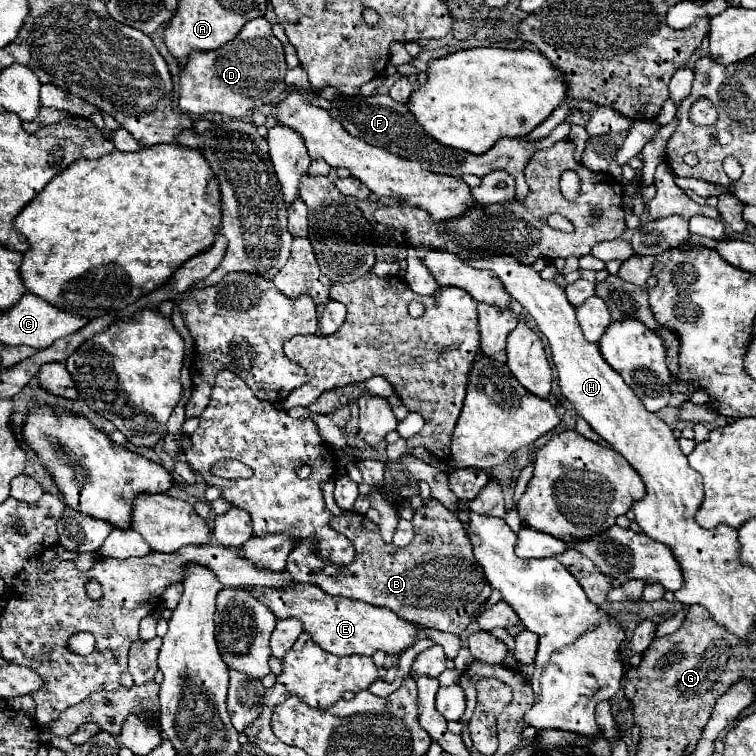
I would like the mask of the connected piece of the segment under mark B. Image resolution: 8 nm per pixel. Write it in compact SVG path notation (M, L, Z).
M429 499L415 511L415 539L407 547L385 543L379 527L355 511L333 515L329 525L353 543L355 559L349 565L335 565L317 555L317 541L315 537L309 537L297 543L287 557L287 571L299 583L317 585L329 595L343 595L387 607L405 621L455 635L467 629L475 619L479 605L487 603L491 595L491 585L481 575L481 565L477 559L467 559L467 551L473 551L473 547L461 521L435 499Z

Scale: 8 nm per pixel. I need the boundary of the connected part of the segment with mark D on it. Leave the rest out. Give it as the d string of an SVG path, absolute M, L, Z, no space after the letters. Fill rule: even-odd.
M265 17L249 21L241 33L217 51L191 53L181 71L179 107L187 113L225 113L229 117L245 117L251 109L277 103L285 85L287 63L281 41L271 33L271 23Z

